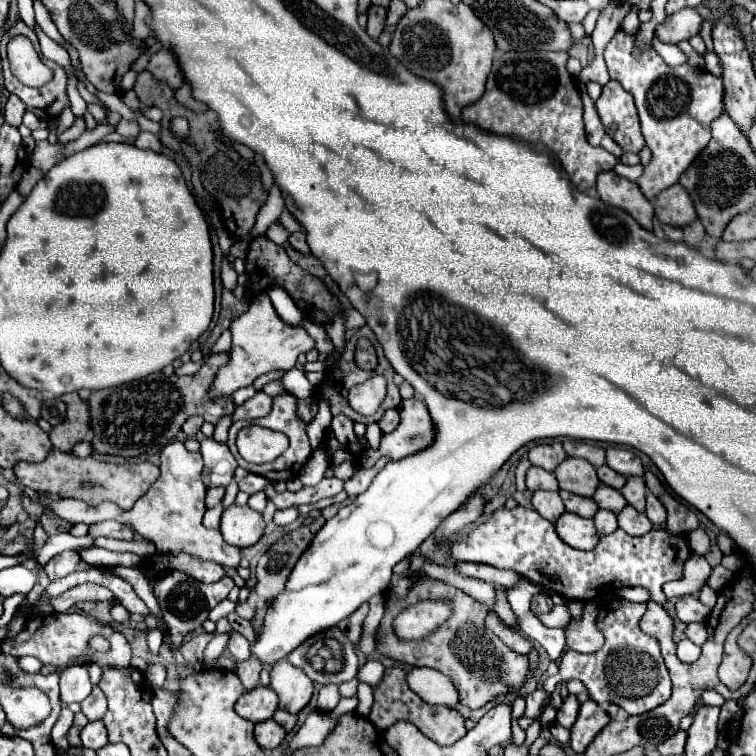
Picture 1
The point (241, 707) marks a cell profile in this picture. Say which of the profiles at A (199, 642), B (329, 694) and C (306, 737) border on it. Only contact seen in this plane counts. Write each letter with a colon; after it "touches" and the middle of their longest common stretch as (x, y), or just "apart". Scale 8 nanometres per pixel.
A: apart
B: apart
C: apart

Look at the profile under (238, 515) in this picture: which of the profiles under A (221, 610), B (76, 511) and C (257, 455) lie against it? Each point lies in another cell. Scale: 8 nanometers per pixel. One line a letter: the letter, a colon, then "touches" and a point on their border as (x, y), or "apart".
A: apart
B: touches (227, 541)
C: apart

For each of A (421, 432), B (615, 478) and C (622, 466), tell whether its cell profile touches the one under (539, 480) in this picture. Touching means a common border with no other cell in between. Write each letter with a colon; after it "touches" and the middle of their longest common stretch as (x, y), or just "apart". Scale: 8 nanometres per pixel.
A: apart
B: apart
C: apart

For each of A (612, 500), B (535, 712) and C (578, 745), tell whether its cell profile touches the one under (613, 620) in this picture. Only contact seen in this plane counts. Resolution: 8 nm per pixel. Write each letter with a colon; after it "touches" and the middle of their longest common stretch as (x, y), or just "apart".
A: apart
B: touches (545, 692)
C: touches (595, 701)

